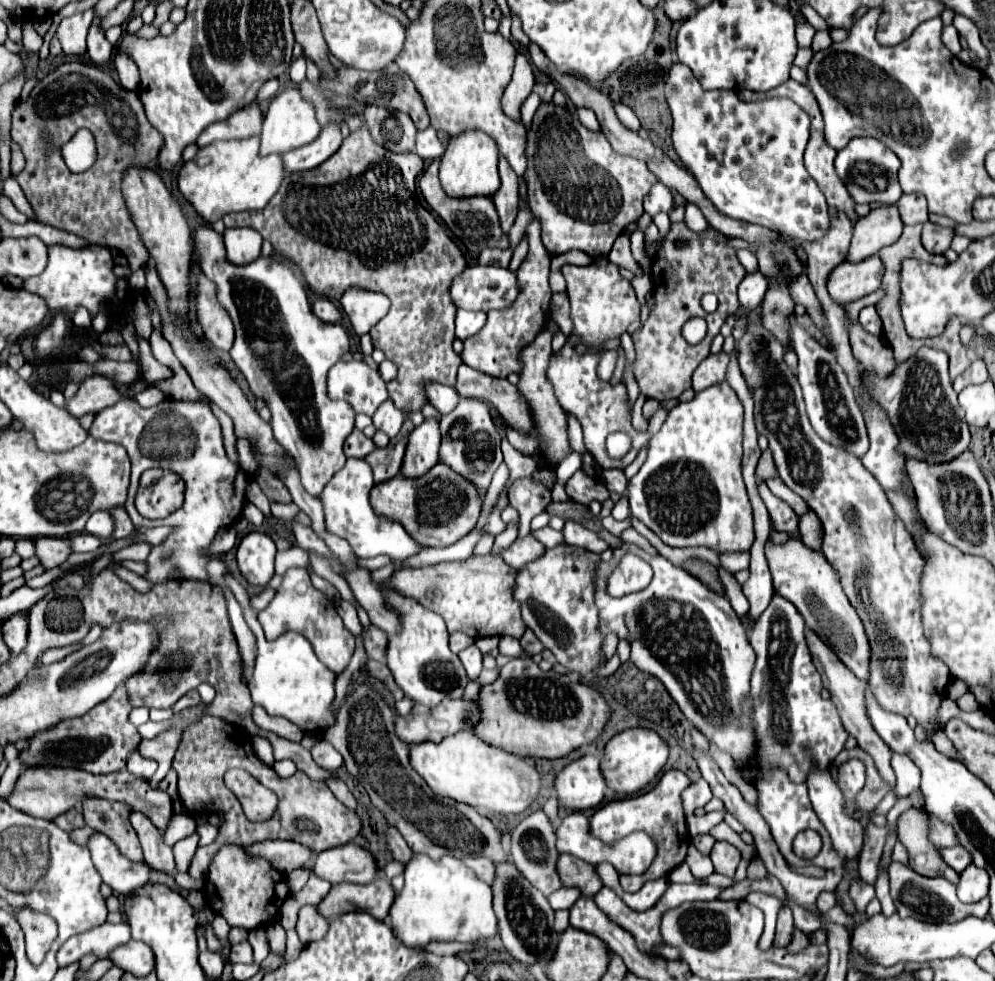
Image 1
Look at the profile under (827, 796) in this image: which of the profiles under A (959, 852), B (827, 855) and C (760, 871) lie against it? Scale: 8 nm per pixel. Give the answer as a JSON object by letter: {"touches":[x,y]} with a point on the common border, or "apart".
{"A":"apart","B":{"touches":[823,826]},"C":"apart"}

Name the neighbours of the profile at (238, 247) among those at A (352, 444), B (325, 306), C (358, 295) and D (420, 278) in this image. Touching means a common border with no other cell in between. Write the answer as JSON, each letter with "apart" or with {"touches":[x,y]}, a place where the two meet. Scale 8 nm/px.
{"A":"apart","B":"apart","C":"apart","D":{"touches":[248,227]}}

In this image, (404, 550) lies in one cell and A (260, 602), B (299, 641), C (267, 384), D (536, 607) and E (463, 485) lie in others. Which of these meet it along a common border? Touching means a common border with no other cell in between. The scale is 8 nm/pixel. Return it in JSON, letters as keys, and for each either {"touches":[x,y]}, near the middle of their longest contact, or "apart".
{"A":"apart","B":"apart","C":{"touches":[332,476]},"D":"apart","E":{"touches":[393,519]}}

